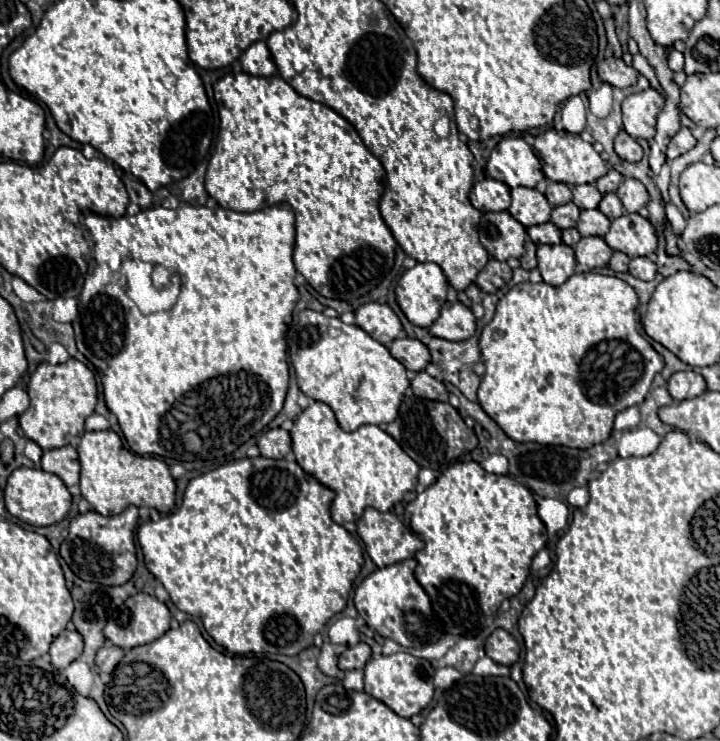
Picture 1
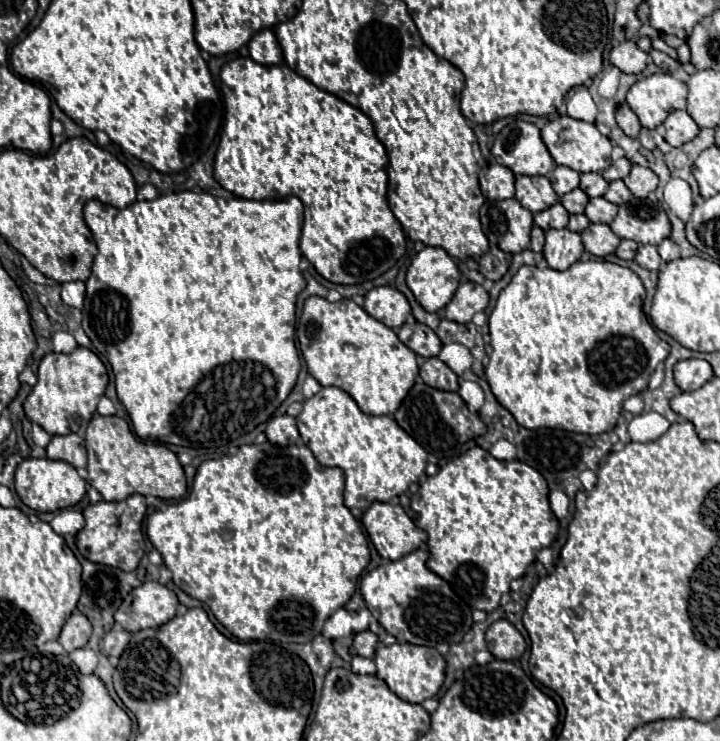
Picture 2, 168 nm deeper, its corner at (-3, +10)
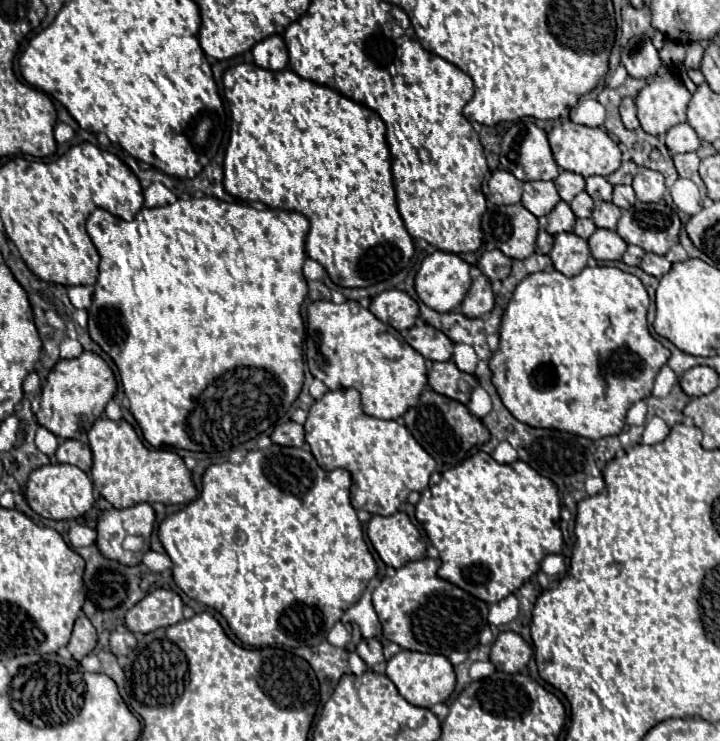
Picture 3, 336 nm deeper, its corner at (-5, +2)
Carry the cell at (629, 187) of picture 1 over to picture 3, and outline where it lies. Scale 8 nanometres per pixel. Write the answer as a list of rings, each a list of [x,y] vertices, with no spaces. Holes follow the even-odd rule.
[[[640,168],[632,188],[636,192],[636,198],[642,202],[658,202],[664,194],[664,176],[660,172],[648,170],[648,168]]]

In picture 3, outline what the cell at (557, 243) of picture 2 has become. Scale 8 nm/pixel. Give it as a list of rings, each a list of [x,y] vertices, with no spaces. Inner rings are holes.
[[[560,232],[554,236],[554,248],[550,252],[552,264],[564,276],[578,276],[588,262],[590,250],[586,240],[578,238],[574,232]]]

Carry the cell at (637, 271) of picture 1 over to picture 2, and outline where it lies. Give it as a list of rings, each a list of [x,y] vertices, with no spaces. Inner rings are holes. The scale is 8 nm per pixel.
[[[638,246],[636,262],[646,270],[662,270],[664,268],[664,260],[660,258],[656,246]]]

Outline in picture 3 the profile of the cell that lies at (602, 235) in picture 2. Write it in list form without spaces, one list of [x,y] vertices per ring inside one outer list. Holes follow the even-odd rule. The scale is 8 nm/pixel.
[[[598,228],[590,238],[588,238],[588,246],[592,256],[598,262],[608,262],[608,260],[620,260],[622,254],[626,252],[626,242],[614,232],[614,230],[606,230],[606,228]]]

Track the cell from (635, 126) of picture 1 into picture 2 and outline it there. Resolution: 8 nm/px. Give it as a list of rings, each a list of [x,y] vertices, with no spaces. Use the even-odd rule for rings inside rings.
[[[660,72],[638,80],[628,90],[626,102],[644,128],[658,128],[672,110],[686,108],[686,94],[684,82]]]

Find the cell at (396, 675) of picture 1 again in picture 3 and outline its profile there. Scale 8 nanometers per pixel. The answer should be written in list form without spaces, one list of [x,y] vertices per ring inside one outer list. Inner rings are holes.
[[[400,650],[396,656],[388,660],[386,676],[394,682],[394,686],[398,688],[404,700],[422,708],[432,708],[438,702],[446,702],[456,686],[454,668],[450,660],[442,654],[422,654],[422,652],[412,652],[412,650]]]

